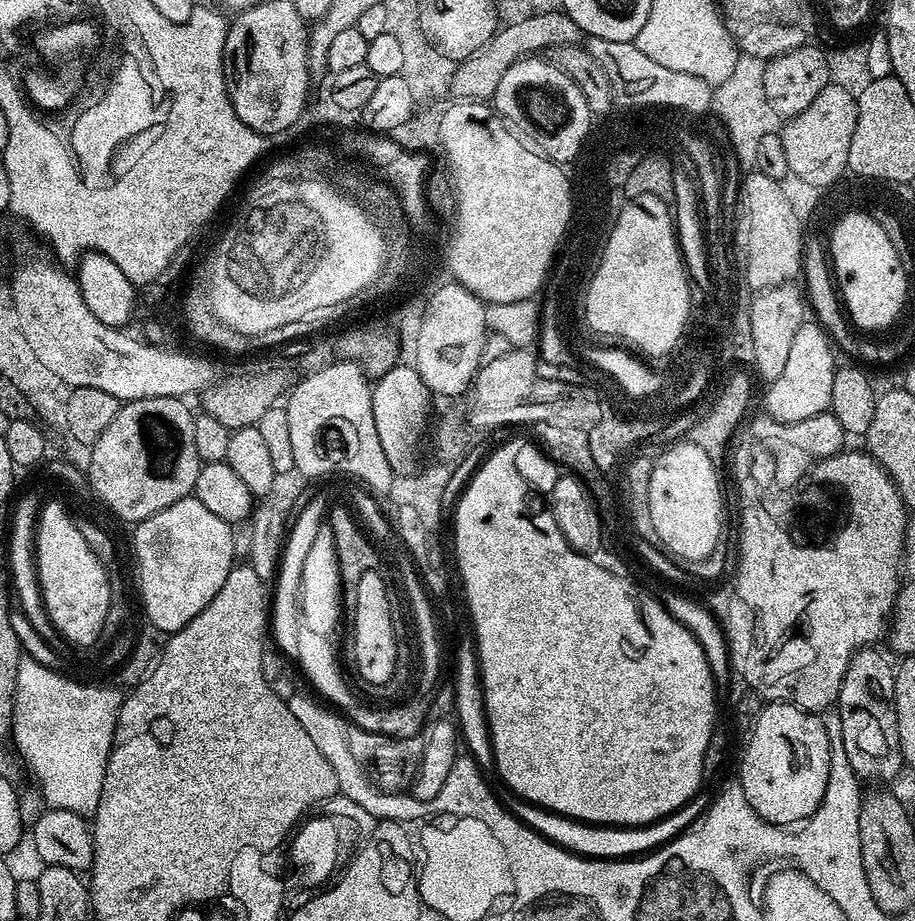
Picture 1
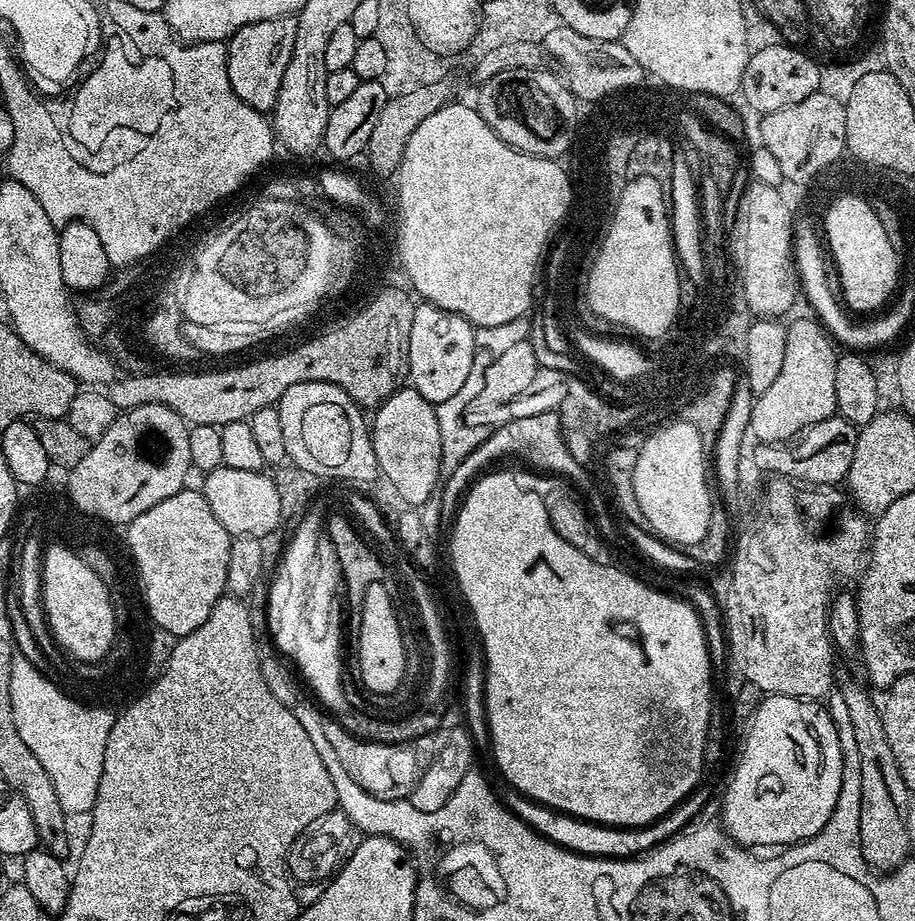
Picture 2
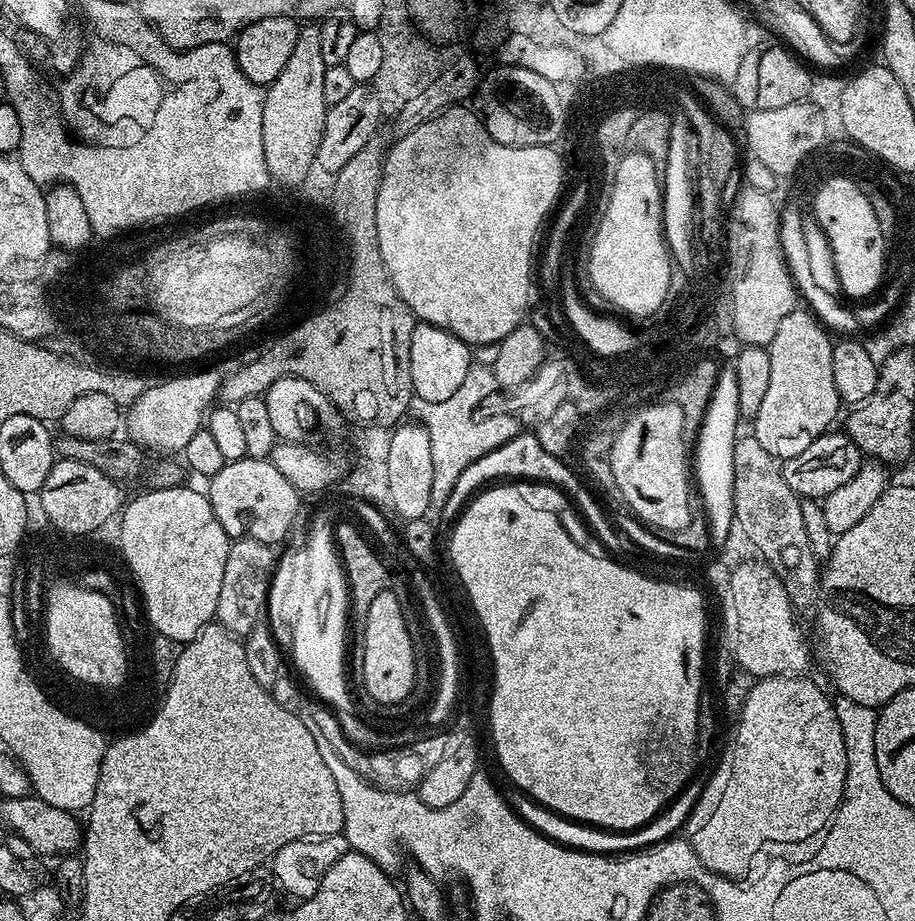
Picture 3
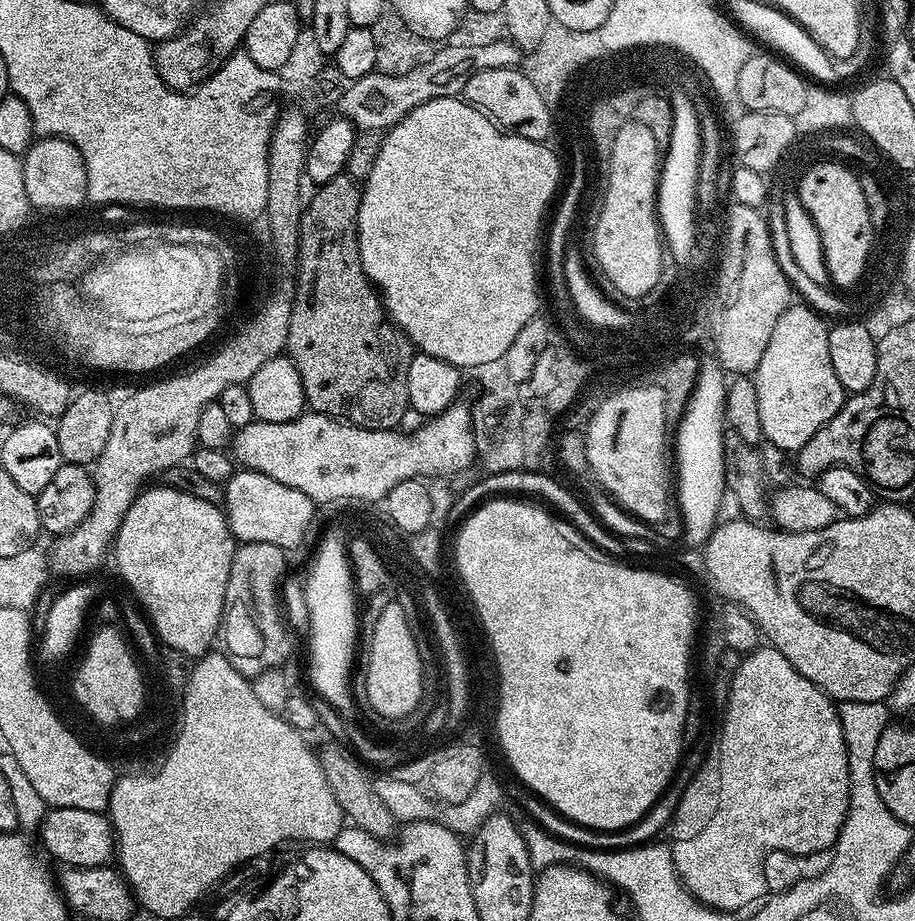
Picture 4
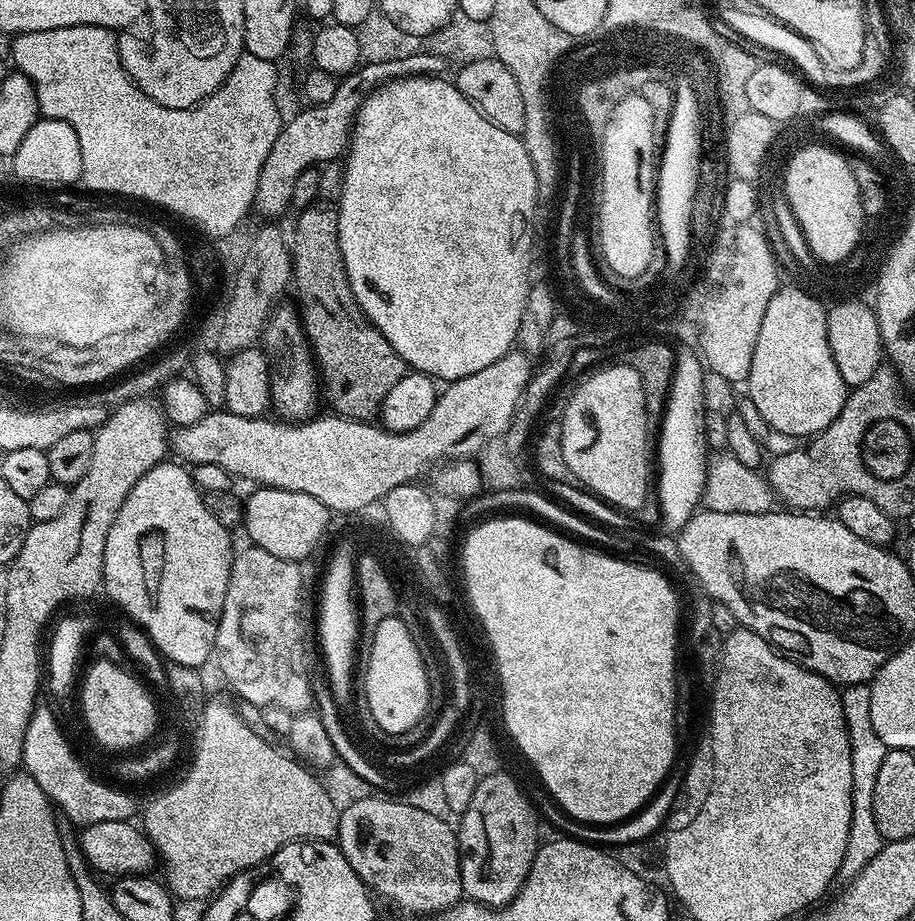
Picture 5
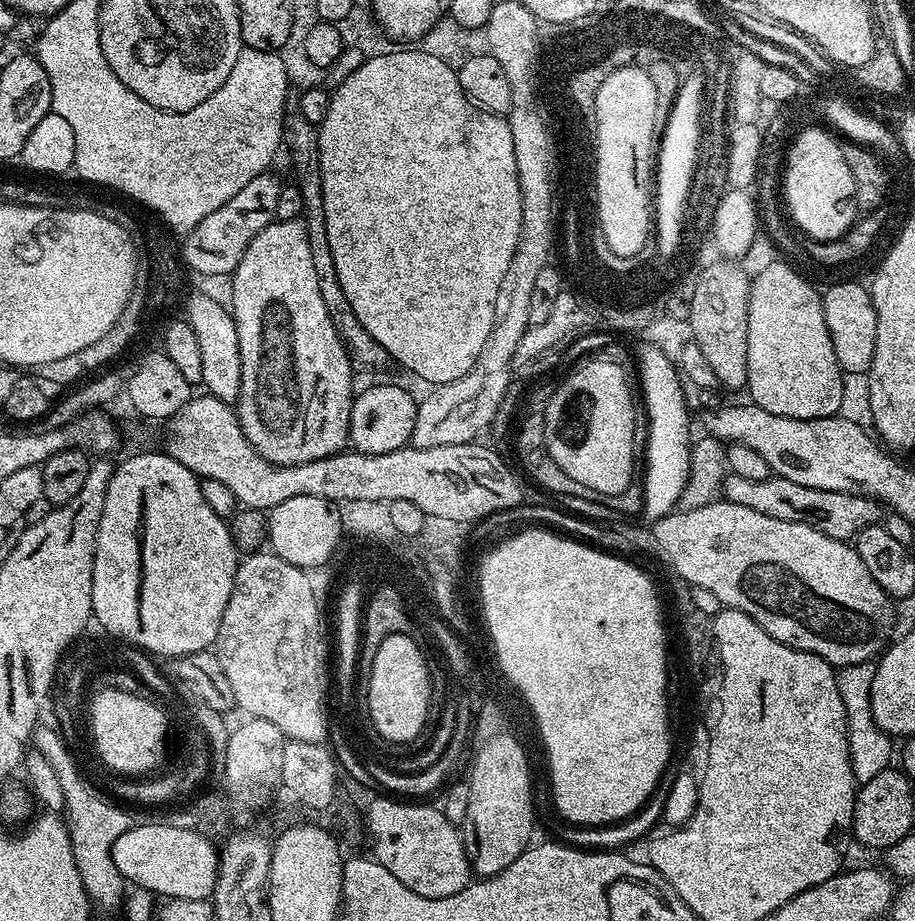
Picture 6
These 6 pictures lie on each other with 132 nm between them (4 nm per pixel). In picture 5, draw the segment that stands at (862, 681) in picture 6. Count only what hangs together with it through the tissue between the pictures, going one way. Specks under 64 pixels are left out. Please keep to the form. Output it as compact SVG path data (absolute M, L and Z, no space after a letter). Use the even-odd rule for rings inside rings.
M867 683L845 687L840 693L846 730L850 738L850 766L852 767L852 817L850 818L850 838L846 838L846 854L842 858L840 876L857 876L880 853L882 837L874 822L874 778L878 778L878 769L882 767L882 758L886 758L888 748L878 738L873 723L870 722L870 688Z

